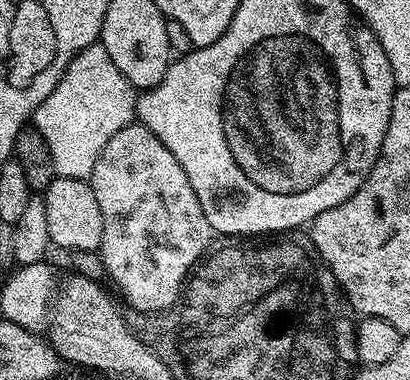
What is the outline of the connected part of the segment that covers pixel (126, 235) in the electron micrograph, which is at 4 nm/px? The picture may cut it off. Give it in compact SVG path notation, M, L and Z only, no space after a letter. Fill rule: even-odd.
M132 123L121 127L109 143L105 143L105 151L97 159L90 178L93 195L97 195L97 207L101 207L103 234L99 244L98 256L103 256L103 265L111 276L111 281L123 292L122 300L132 305L132 310L141 313L162 313L164 309L179 300L181 290L193 268L187 261L165 261L165 255L171 255L171 247L175 247L177 229L189 229L191 215L199 215L197 211L197 191L193 191L193 183L189 183L189 175L185 175L185 167L173 159L173 151L153 135L145 126Z

